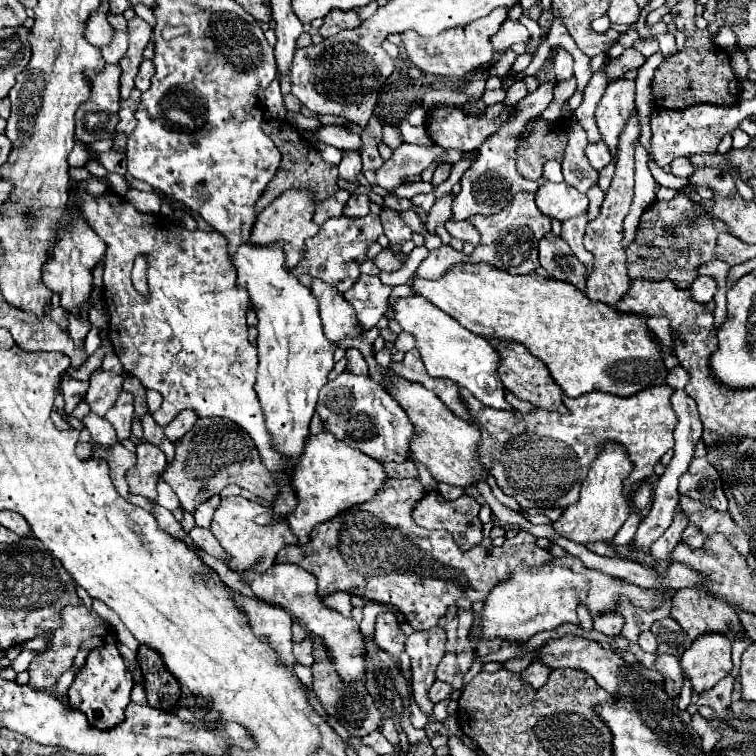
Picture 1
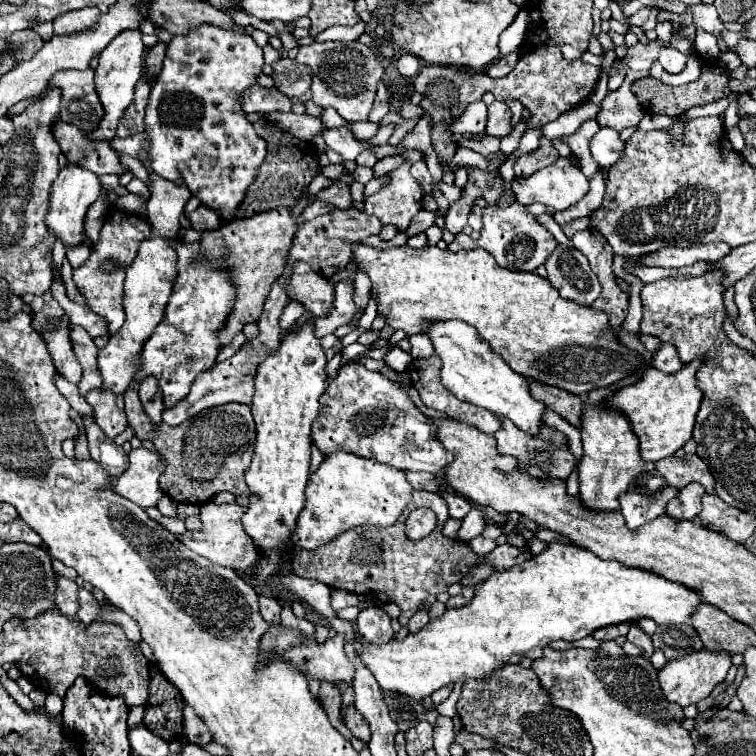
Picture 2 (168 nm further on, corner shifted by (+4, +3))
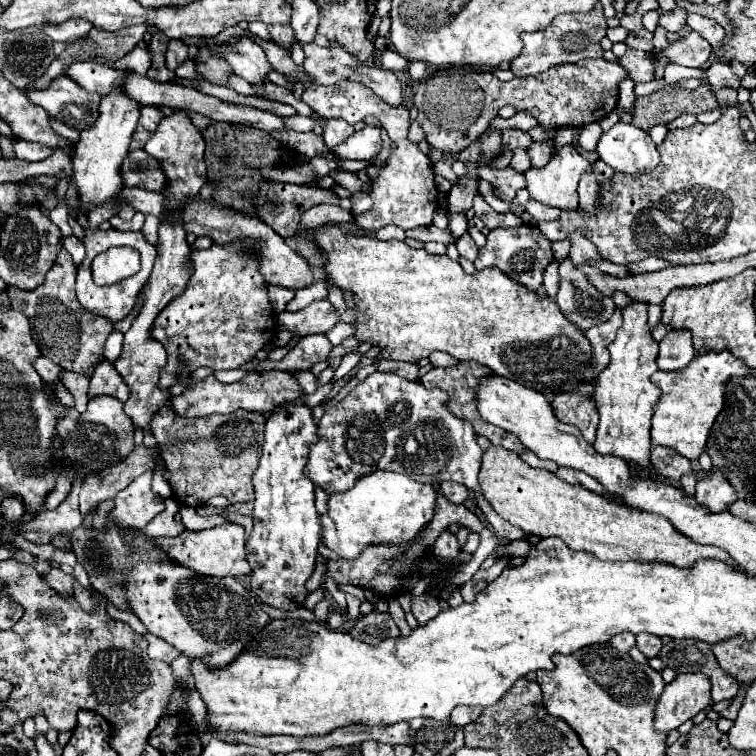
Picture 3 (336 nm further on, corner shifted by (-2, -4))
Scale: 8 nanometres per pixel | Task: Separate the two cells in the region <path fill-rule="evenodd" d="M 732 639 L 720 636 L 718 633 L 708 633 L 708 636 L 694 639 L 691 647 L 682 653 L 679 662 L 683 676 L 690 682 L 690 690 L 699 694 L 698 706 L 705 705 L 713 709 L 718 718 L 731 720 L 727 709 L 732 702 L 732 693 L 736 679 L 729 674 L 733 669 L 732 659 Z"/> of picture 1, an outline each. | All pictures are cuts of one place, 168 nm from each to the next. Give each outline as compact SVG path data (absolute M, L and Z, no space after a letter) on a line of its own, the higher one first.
M708 633L708 636L694 639L691 647L682 653L679 662L683 676L690 682L690 690L701 694L717 685L724 677L729 676L733 669L732 659L732 639L726 636L720 636L718 633Z
M729 674L729 676L724 677L715 687L699 694L698 706L708 706L717 713L718 718L731 720L727 709L732 702L734 682L736 679L732 675Z

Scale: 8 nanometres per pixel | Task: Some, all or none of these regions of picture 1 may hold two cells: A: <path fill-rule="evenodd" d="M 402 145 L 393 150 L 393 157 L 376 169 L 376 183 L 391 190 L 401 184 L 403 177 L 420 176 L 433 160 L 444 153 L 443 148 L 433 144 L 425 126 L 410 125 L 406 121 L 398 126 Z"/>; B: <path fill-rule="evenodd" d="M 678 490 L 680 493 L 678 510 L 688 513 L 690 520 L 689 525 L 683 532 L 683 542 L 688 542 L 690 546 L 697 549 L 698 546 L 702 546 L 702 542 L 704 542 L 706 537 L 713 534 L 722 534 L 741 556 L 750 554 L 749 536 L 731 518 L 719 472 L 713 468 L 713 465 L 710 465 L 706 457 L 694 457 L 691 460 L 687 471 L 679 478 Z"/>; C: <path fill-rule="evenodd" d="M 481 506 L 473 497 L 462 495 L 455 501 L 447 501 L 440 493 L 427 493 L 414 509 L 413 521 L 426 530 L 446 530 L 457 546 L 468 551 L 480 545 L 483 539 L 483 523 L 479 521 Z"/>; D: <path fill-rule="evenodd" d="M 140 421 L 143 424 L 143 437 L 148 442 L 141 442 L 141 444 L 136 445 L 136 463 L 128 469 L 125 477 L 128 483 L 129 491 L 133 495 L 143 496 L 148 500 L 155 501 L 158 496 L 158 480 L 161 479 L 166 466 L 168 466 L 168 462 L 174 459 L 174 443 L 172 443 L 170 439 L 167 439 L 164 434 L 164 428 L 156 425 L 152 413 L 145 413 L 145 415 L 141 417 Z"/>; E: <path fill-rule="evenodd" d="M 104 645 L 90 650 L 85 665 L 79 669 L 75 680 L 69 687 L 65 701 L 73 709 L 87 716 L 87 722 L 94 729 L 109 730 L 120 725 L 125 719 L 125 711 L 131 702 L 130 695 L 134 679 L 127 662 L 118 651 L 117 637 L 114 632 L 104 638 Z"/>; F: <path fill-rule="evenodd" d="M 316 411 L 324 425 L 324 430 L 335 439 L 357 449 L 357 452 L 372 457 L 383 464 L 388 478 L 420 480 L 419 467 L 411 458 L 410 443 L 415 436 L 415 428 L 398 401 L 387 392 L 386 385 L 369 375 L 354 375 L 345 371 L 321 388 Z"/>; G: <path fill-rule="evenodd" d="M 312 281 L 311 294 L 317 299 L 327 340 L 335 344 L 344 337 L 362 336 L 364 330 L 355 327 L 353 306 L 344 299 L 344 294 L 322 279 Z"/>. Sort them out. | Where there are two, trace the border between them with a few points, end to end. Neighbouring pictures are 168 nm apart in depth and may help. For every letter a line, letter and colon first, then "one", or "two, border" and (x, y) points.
A: two, border (402, 143), (417, 144), (432, 144)
B: two, border (680, 496), (685, 495), (699, 499), (706, 505), (713, 506), (718, 510), (728, 510)
C: one
D: two, border (148, 442), (154, 444), (164, 454), (167, 462)
E: one
F: two, border (410, 458), (402, 462), (387, 461), (382, 463)
G: one

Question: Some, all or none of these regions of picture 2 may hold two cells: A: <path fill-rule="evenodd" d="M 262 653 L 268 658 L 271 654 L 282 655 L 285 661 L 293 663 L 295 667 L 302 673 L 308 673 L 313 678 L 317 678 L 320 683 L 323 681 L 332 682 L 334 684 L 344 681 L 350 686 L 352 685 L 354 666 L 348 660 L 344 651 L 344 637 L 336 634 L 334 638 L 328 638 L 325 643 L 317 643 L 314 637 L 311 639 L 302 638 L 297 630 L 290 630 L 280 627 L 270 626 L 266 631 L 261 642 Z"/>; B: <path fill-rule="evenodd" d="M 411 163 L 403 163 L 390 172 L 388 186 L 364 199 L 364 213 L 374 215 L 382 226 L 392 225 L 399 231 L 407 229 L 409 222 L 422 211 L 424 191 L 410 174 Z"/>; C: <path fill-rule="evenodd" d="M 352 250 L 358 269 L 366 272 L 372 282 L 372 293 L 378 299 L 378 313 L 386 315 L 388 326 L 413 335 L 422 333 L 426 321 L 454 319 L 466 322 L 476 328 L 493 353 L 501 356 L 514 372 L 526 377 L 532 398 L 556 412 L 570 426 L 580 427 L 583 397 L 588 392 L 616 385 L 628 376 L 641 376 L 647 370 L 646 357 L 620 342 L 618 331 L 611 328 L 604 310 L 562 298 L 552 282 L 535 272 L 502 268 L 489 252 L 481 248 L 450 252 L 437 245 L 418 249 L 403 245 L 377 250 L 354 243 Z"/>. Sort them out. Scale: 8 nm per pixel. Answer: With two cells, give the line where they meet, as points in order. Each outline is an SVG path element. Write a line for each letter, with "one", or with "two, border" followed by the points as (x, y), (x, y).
A: one
B: one
C: two, border (526, 377), (555, 385), (571, 393), (583, 396)

